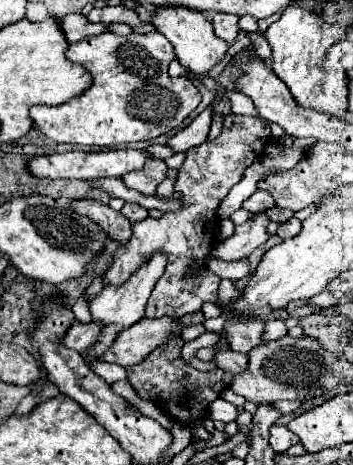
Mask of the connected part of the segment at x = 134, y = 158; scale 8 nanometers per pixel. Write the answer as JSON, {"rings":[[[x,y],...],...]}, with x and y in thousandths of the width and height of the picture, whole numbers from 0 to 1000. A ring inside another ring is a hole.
{"rings":[[[334,320],[334,325],[278,325],[278,329],[232,329],[232,325],[193,325],[193,329],[147,329],[125,338],[96,338],[79,351],[85,372],[96,381],[136,381],[136,385],[295,385],[295,381],[346,381],[351,372],[391,368],[425,342],[414,325],[374,325],[374,320]]]}

